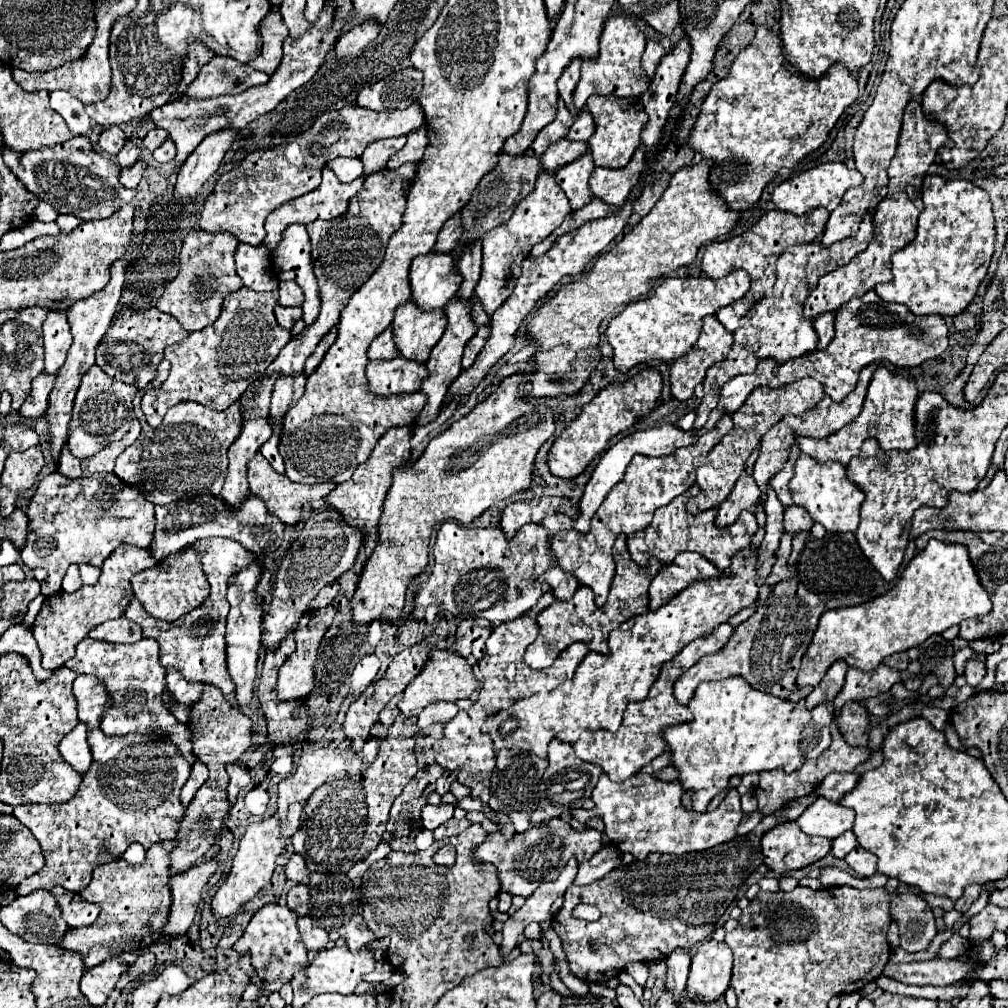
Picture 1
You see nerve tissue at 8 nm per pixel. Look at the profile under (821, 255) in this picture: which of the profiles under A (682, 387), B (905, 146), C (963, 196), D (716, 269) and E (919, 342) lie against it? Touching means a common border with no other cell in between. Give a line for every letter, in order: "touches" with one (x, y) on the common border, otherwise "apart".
A: touches (720, 360)
B: touches (838, 266)
C: apart
D: touches (775, 281)
E: touches (782, 362)

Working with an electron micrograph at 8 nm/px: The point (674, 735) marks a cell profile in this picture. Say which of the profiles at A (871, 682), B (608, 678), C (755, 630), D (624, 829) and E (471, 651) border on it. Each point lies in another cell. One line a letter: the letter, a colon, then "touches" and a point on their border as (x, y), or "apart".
A: touches (831, 710)
B: apart
C: touches (745, 680)
D: touches (680, 784)
E: apart

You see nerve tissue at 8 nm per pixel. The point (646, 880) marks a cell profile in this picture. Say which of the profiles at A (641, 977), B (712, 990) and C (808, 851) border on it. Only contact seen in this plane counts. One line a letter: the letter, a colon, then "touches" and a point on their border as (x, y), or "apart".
A: touches (635, 961)
B: touches (700, 943)
C: touches (769, 831)

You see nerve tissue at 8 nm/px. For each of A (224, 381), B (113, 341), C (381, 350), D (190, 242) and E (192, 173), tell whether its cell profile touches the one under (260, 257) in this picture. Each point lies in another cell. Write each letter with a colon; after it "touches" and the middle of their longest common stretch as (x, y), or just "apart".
A: touches (255, 290)
B: apart
C: apart
D: touches (235, 265)
E: apart

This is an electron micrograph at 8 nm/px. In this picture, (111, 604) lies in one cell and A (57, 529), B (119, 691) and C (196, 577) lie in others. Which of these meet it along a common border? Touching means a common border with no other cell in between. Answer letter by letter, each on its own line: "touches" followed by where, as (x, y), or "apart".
A: touches (120, 545)
B: touches (75, 649)
C: touches (135, 574)

